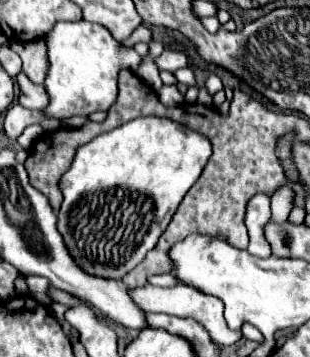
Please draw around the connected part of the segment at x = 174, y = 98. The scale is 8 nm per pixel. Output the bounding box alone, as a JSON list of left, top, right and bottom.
[157,85,183,107]

